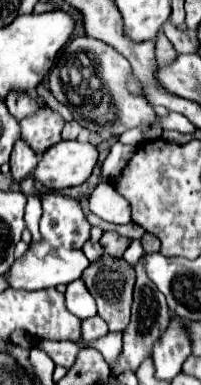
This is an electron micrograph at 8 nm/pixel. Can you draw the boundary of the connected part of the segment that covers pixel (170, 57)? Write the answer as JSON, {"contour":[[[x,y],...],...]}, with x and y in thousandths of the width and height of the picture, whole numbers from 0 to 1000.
{"contour":[[[811,86],[781,91],[781,158],[801,169],[851,169],[881,153],[881,132],[861,132],[861,117],[831,106]]]}

